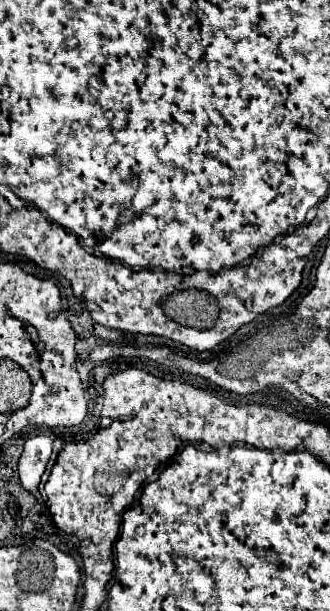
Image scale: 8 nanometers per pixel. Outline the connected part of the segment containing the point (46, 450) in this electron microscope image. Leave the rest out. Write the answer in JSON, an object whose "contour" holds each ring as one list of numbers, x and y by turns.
{"contour":[[38,435,32,437,24,443,24,451,18,459,18,471,20,471,20,483,26,491,30,491,37,501,42,502,38,485,40,485,40,477,46,469,46,463,50,459,52,453,52,443,54,437,52,435]]}

